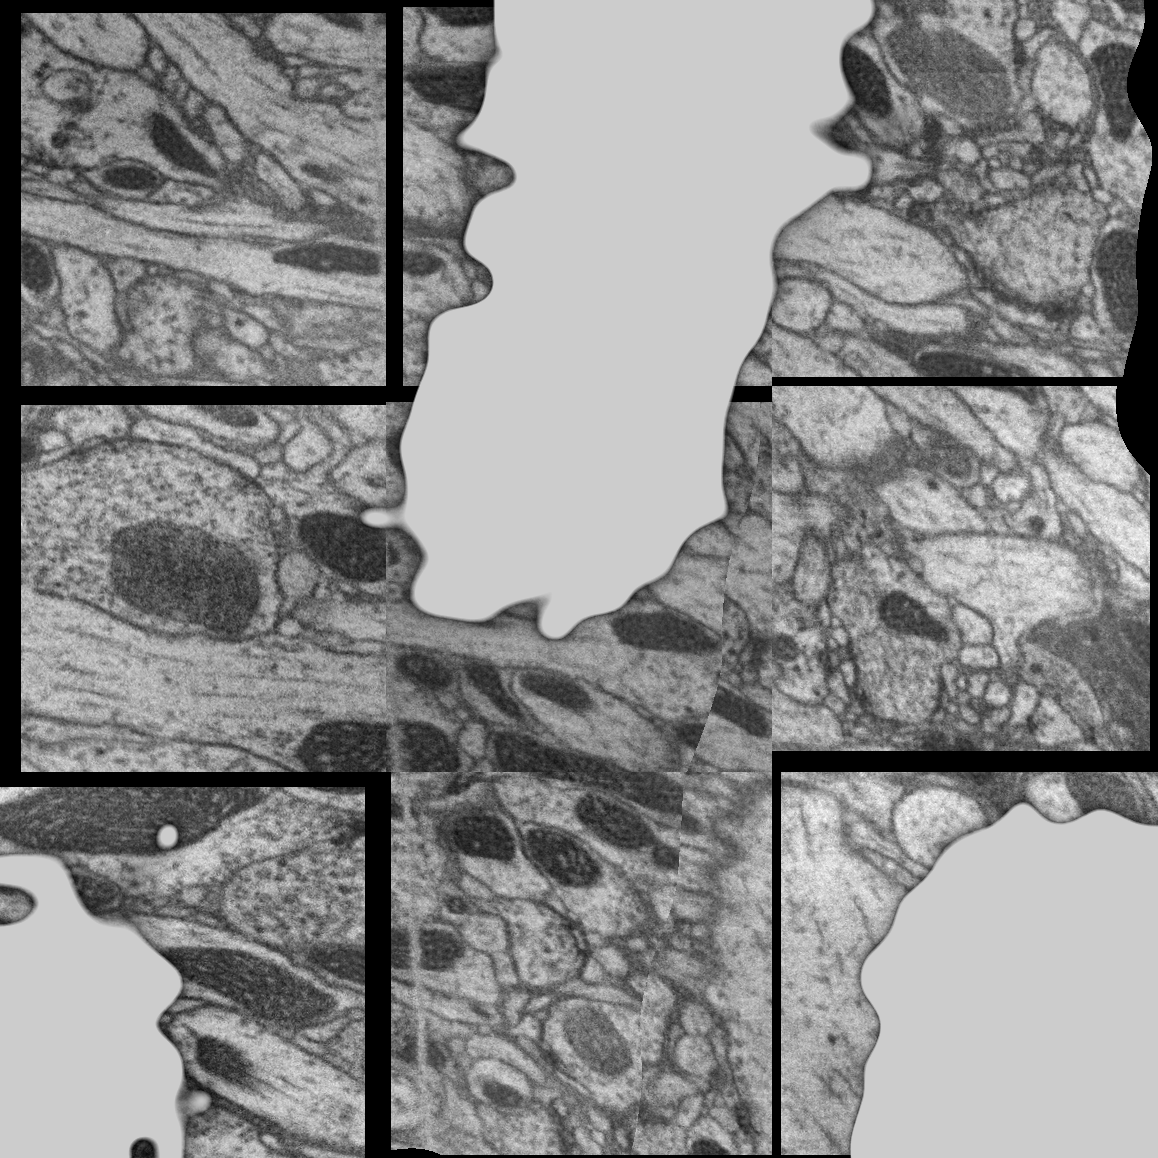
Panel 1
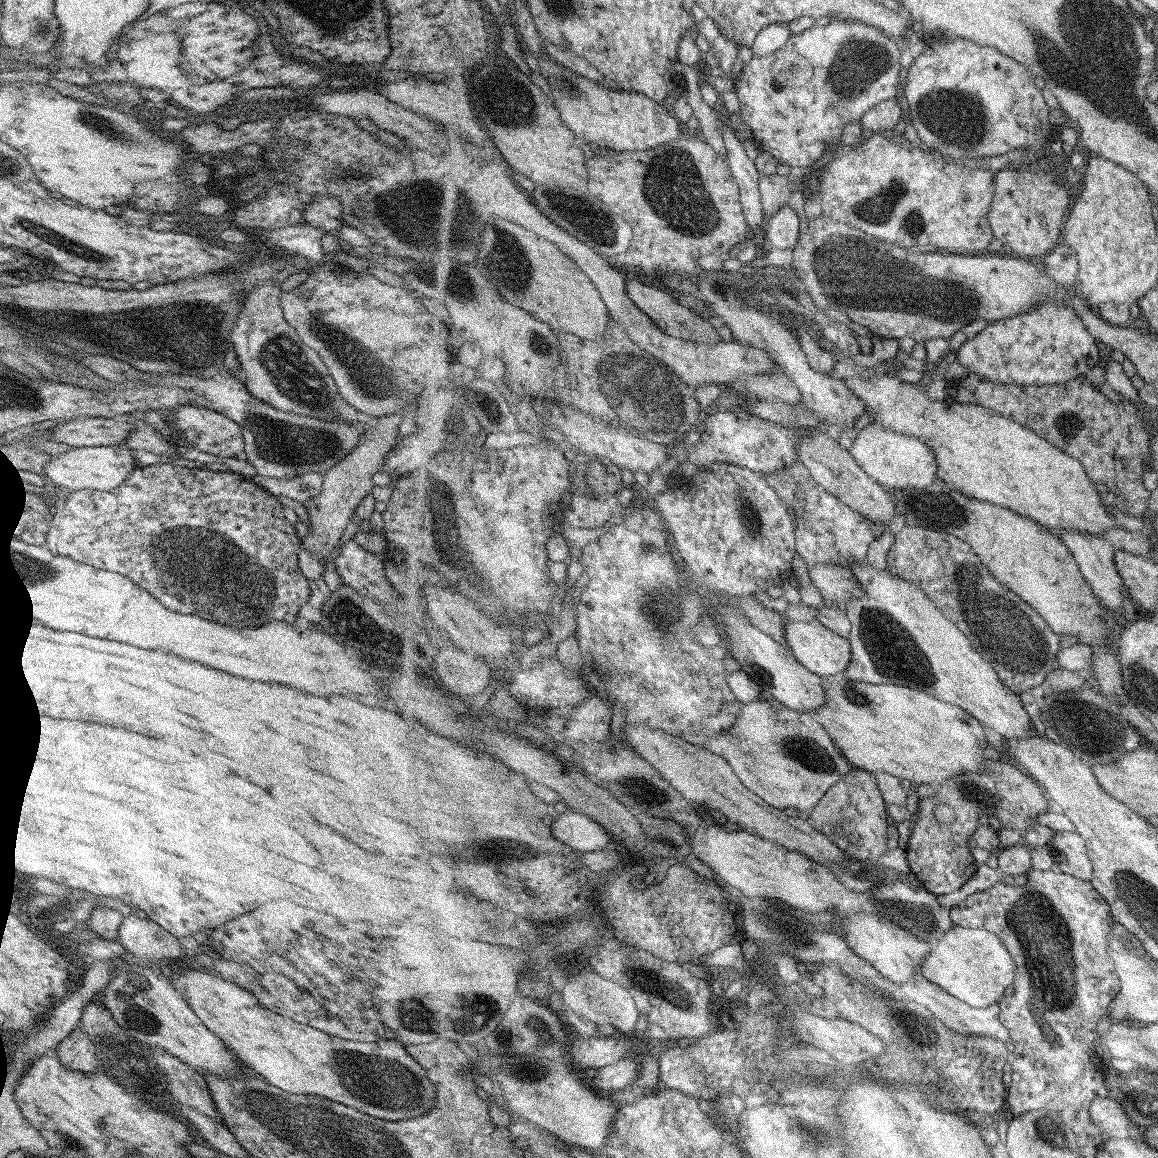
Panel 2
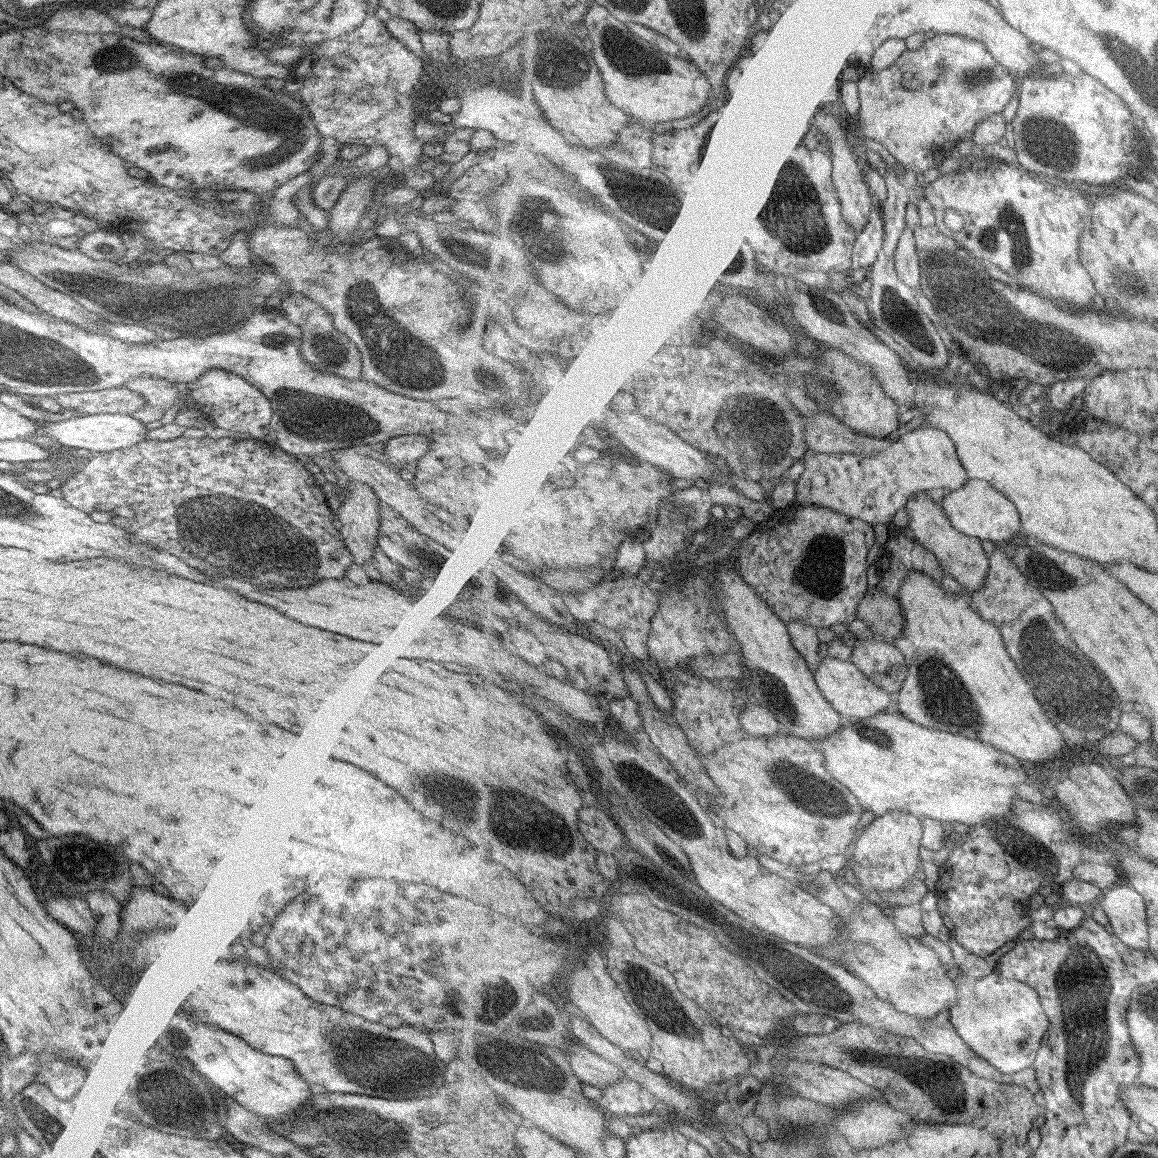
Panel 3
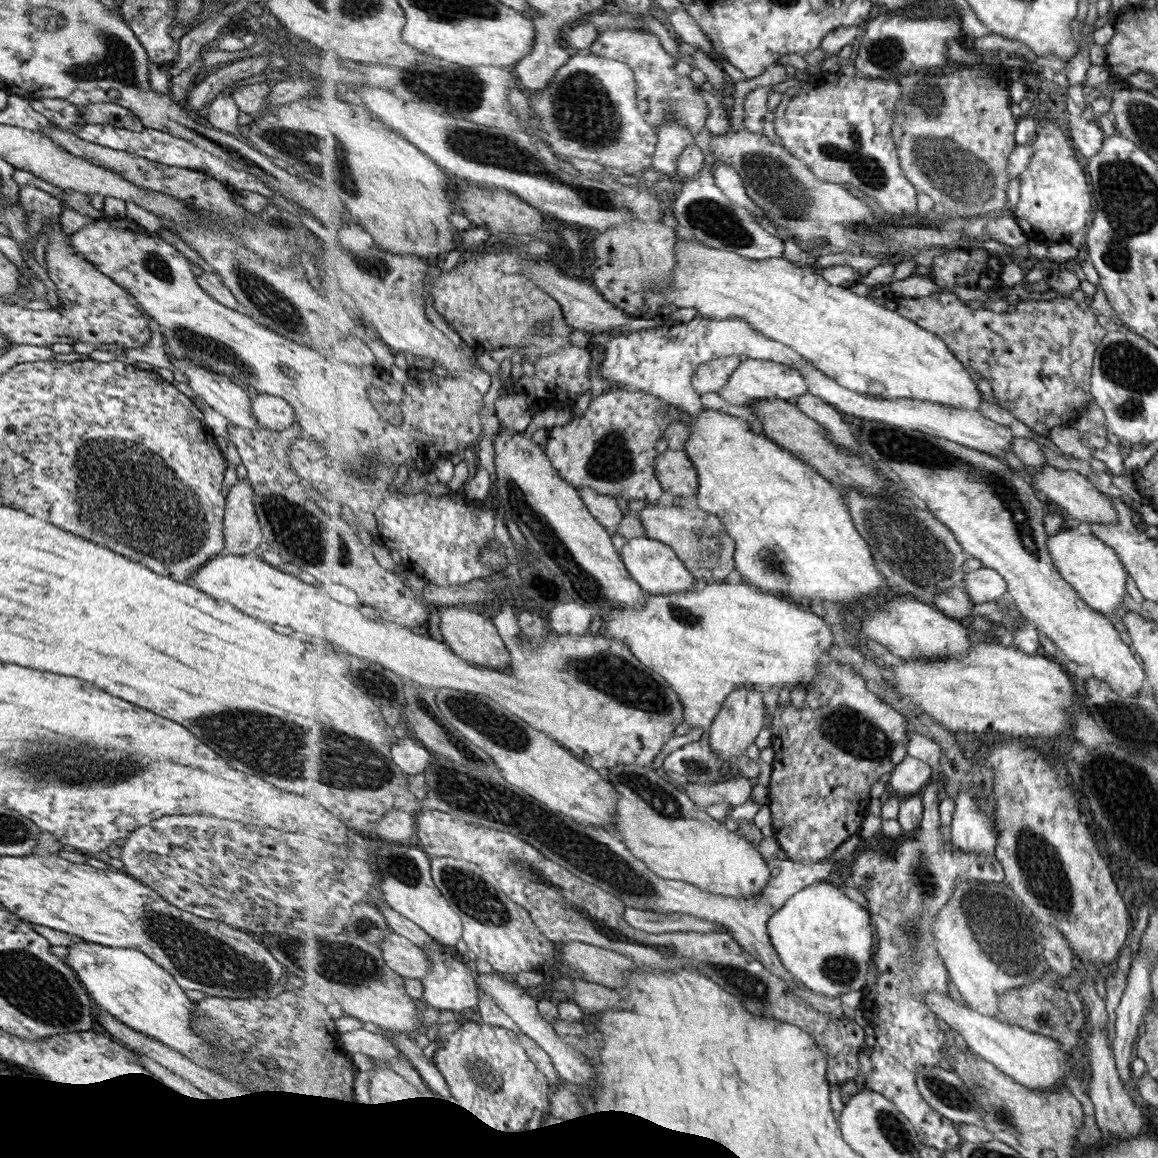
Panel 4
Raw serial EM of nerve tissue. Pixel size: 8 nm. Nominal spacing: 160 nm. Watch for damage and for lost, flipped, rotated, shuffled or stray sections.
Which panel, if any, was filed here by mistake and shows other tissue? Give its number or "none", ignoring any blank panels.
none

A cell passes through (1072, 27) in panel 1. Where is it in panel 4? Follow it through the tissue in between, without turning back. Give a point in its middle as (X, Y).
(1088, 136)

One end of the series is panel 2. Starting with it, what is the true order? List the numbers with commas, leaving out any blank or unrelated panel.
2, 3, 4, 1

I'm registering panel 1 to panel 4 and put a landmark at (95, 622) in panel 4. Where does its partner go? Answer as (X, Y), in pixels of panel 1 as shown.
(172, 686)

